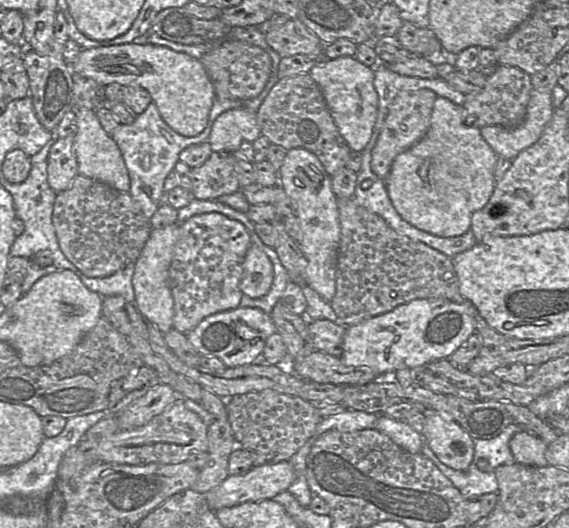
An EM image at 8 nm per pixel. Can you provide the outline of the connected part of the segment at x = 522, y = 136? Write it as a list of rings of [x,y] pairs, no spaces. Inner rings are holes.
[[[533,88],[530,92],[526,118],[520,126],[512,129],[499,125],[485,126],[480,128],[481,135],[499,157],[513,160],[521,151],[538,141],[546,125],[551,121],[553,113],[552,93],[540,92]]]

